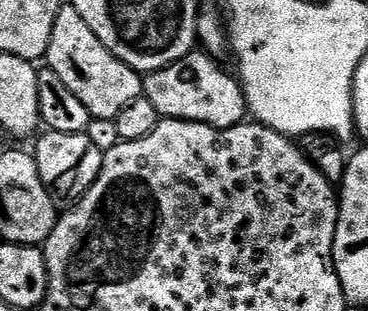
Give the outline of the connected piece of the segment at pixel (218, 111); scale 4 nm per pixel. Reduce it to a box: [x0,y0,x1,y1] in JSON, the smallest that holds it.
[143,50,249,128]

